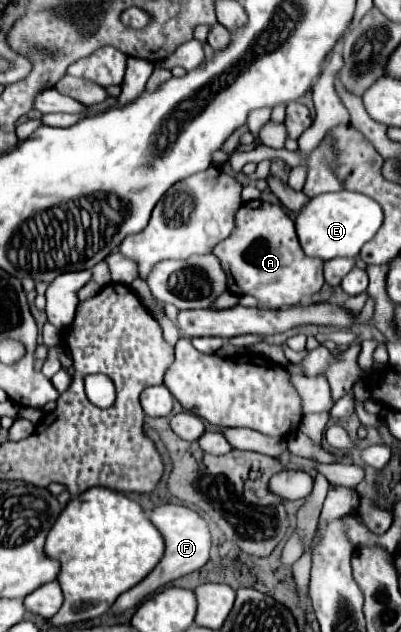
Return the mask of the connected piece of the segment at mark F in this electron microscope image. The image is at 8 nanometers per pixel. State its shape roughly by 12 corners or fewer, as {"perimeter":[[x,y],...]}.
{"perimeter":[[178,504],[156,506],[150,522],[166,552],[154,572],[112,606],[124,612],[210,558],[204,518]]}

